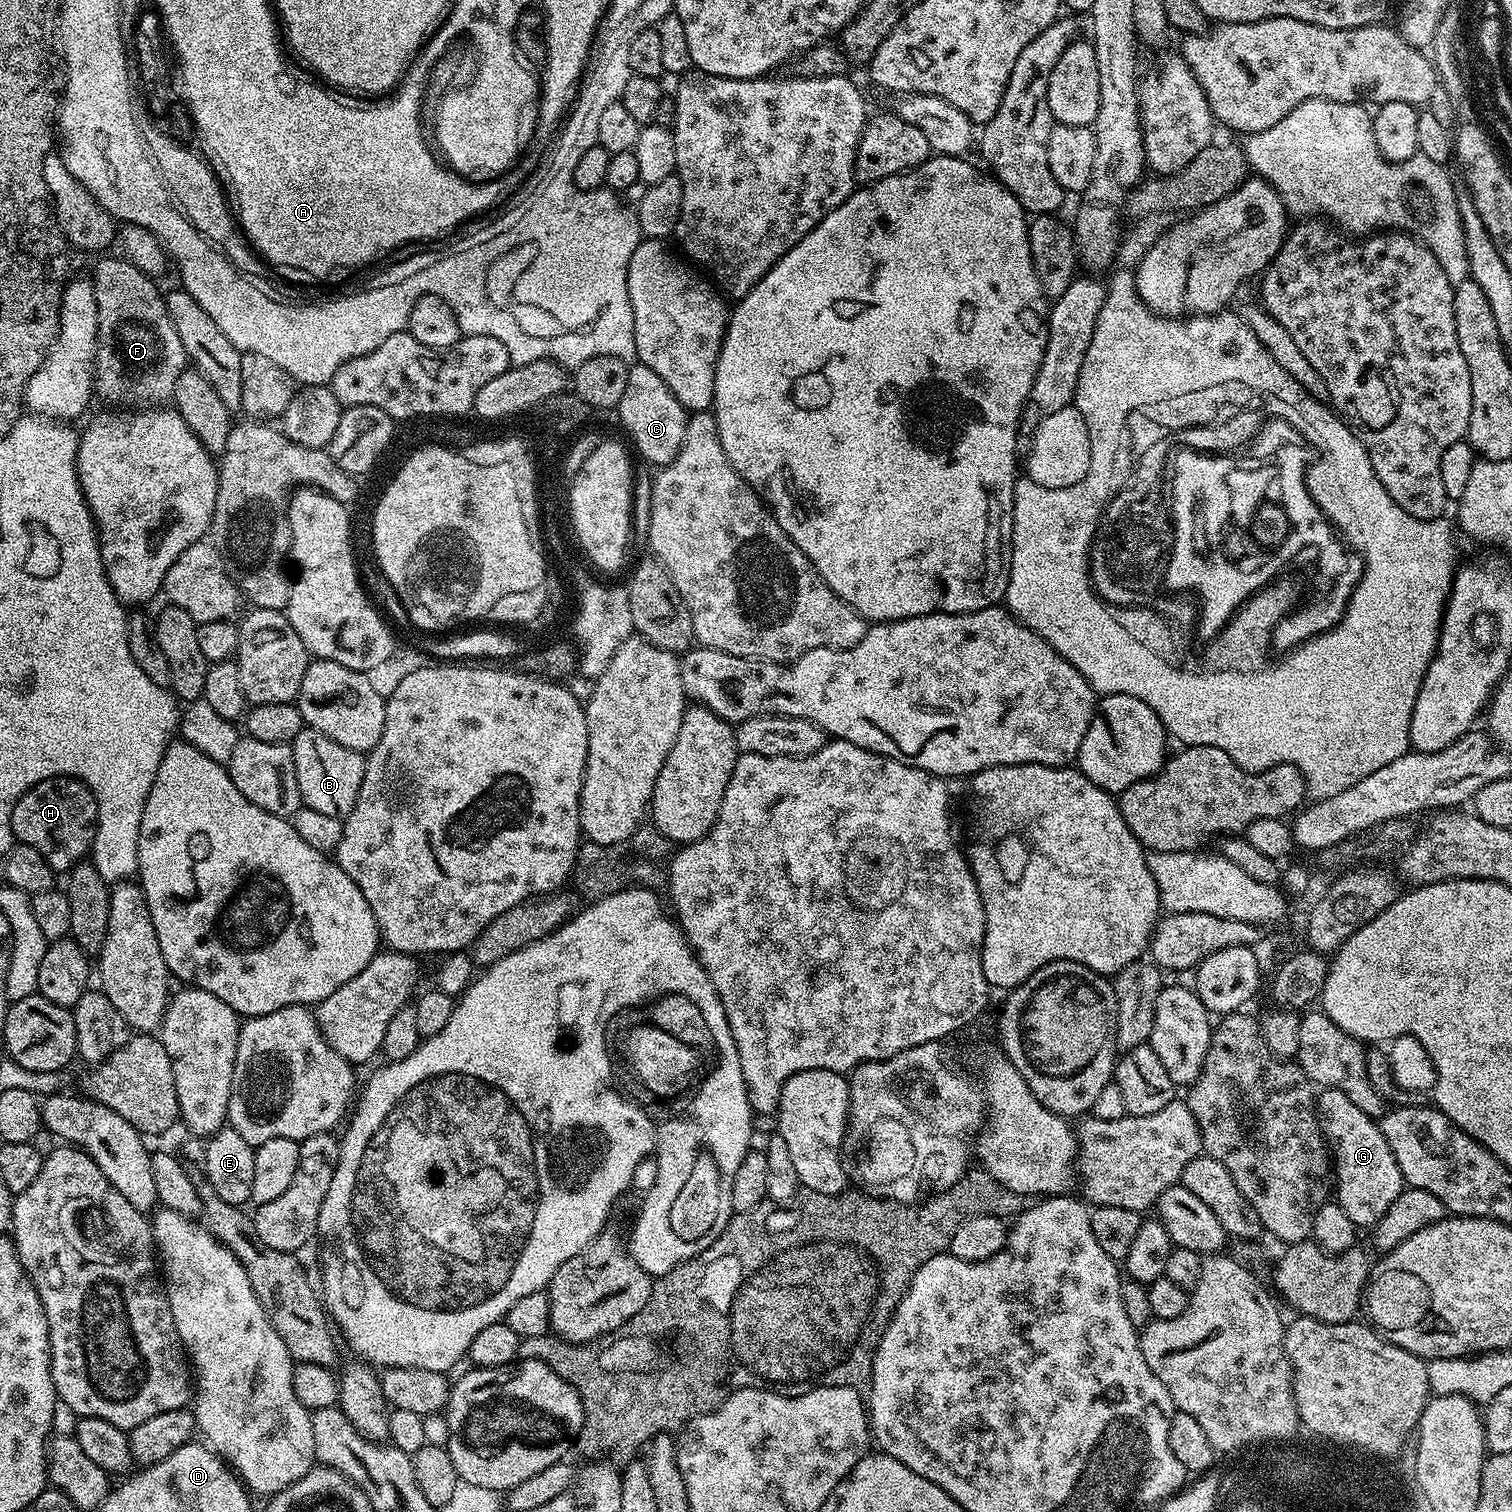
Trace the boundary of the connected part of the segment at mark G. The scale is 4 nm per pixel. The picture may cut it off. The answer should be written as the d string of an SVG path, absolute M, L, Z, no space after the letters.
M1320 1088L1316 1097L1316 1116L1320 1119L1320 1130L1324 1139L1330 1145L1331 1155L1334 1157L1334 1200L1346 1210L1350 1222L1354 1222L1357 1229L1371 1229L1390 1210L1390 1202L1398 1198L1398 1194L1406 1187L1402 1174L1398 1170L1398 1162L1394 1162L1394 1154L1382 1134L1379 1123L1373 1117L1362 1114L1340 1088Z

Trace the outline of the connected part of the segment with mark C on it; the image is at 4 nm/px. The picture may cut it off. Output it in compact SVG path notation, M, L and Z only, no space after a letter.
M636 362L629 367L626 390L622 394L618 409L620 424L628 431L628 436L632 439L633 445L631 444L631 447L633 449L636 447L650 463L656 464L655 466L666 465L676 457L682 446L682 438L686 438L686 422L690 413L682 406L682 402L678 402L678 398L674 398L670 386L666 386L666 382L662 382L662 378L658 378L658 374L654 374L654 370L650 370L650 366Z

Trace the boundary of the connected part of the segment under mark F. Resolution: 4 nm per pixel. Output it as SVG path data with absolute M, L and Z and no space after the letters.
M104 254L99 257L96 269L90 273L92 293L98 306L98 339L94 361L94 392L108 404L120 406L164 406L175 397L180 386L180 377L189 367L190 361L170 322L166 310L165 293L156 289L157 281L144 273L127 258Z

